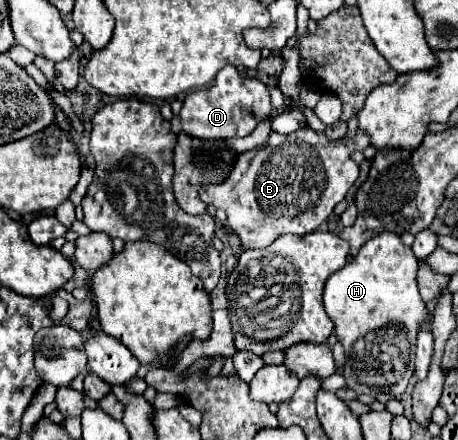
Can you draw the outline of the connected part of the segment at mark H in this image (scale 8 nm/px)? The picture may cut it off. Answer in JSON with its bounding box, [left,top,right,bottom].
[324,232,428,396]

